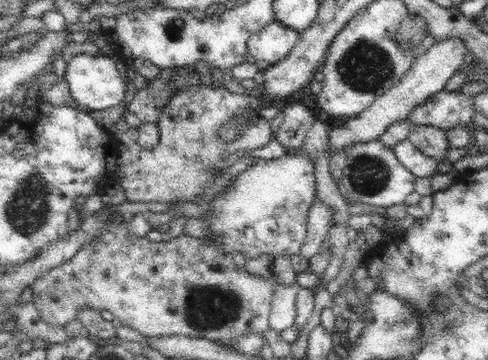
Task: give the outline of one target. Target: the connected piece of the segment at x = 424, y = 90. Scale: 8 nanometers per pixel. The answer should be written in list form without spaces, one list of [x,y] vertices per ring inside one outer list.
[[[459,37],[436,40],[429,49],[415,58],[413,66],[407,70],[405,76],[397,84],[392,85],[383,96],[379,96],[365,112],[349,117],[349,120],[347,118],[346,124],[335,126],[329,131],[329,154],[333,149],[348,150],[353,144],[377,140],[377,136],[381,136],[389,124],[404,120],[404,116],[411,108],[425,102],[435,92],[445,87],[447,80],[461,68],[463,60],[470,54],[469,46],[465,45],[465,40]]]

